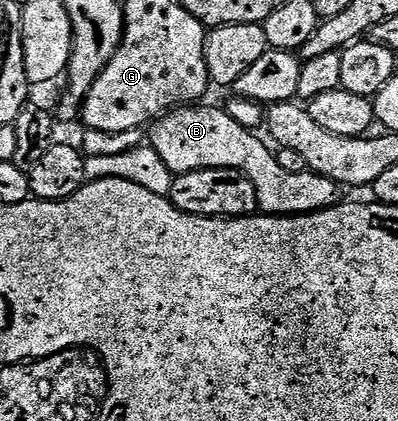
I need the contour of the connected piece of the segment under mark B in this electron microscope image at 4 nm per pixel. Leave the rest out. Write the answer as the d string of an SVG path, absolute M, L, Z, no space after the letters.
M189 104L169 110L164 117L151 123L150 144L158 156L162 156L166 168L170 168L173 176L214 168L240 170L254 184L256 204L259 213L264 216L315 214L317 210L327 210L329 206L337 205L337 183L321 174L295 174L287 170L272 155L273 147L259 138L259 133L238 124L238 120L234 120L227 109L220 107L219 110L216 106L204 105Z

